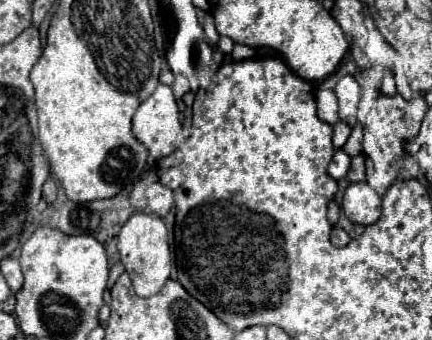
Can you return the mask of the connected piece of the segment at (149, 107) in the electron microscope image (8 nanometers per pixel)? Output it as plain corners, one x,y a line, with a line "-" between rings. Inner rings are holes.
159,84
155,88
155,92
135,110
133,134
135,134
135,138
139,142
143,142
147,146
149,154
155,160
161,160
163,156
167,156
167,154
171,154
173,150
179,148
181,134
183,134
183,124
181,124
181,118
179,118
179,108
177,108
177,102
175,102
171,86

